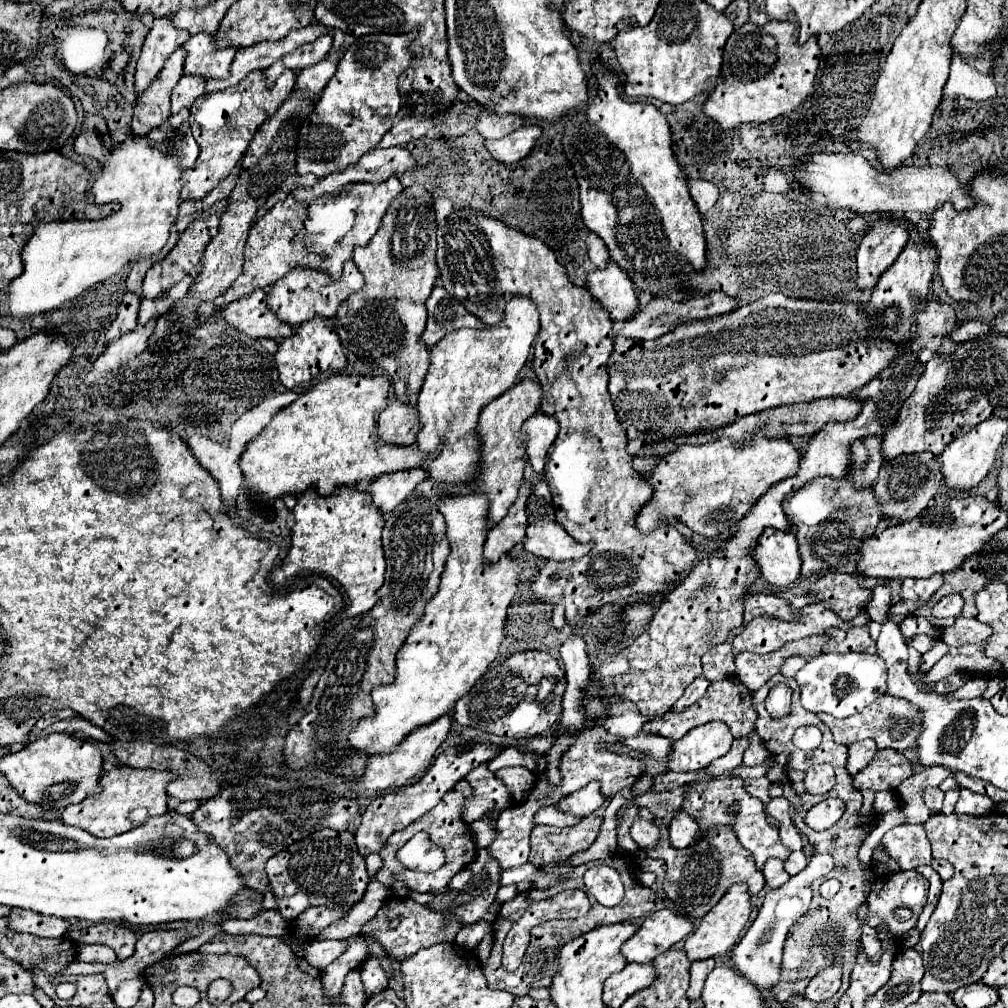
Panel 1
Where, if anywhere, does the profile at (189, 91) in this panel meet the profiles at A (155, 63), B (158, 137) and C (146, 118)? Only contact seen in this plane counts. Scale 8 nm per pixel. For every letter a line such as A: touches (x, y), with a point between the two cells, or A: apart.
A: apart
B: touches (179, 110)
C: touches (171, 94)

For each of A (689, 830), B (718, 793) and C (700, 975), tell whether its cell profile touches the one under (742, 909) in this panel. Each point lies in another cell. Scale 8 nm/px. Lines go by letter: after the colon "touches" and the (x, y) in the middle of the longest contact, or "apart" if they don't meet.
A: apart
B: apart
C: touches (703, 959)

